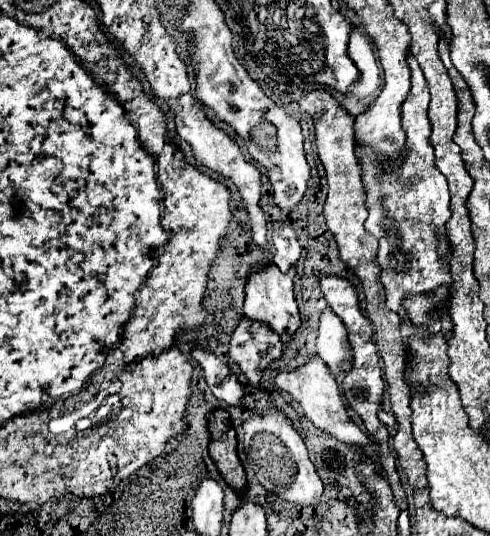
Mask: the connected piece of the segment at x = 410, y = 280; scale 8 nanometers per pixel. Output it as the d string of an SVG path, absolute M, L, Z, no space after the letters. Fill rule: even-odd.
M408 54L408 64L412 72L412 90L402 104L402 126L406 132L406 146L408 156L404 158L400 170L396 174L386 174L382 168L376 166L374 154L370 150L356 150L360 164L362 164L362 180L366 188L368 198L368 220L366 230L374 234L380 242L378 250L378 264L382 266L380 282L386 290L386 306L388 310L394 310L400 320L400 332L402 342L406 344L406 362L412 362L412 354L408 350L408 340L416 332L420 332L420 326L414 326L408 318L406 308L402 302L410 296L430 294L438 290L440 286L452 286L452 274L450 274L450 258L452 248L448 244L448 252L444 256L438 254L438 234L446 236L446 222L450 220L450 196L448 196L448 182L442 172L436 170L434 164L434 148L430 144L432 126L428 122L428 102L430 92L426 78L418 66L418 62Z

